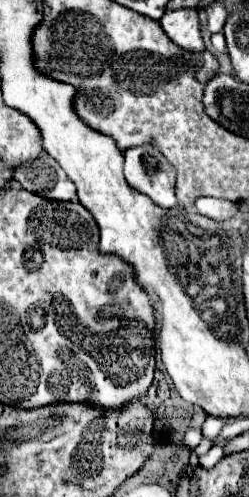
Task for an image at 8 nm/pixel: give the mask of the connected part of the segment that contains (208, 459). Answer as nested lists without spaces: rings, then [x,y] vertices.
[[[225,441],[223,443],[219,443],[219,445],[215,445],[209,453],[205,453],[205,455],[201,455],[199,457],[199,463],[201,463],[201,467],[205,467],[205,469],[211,469],[211,467],[215,467],[219,461],[221,461],[221,451],[223,451],[223,445],[225,445]]]

